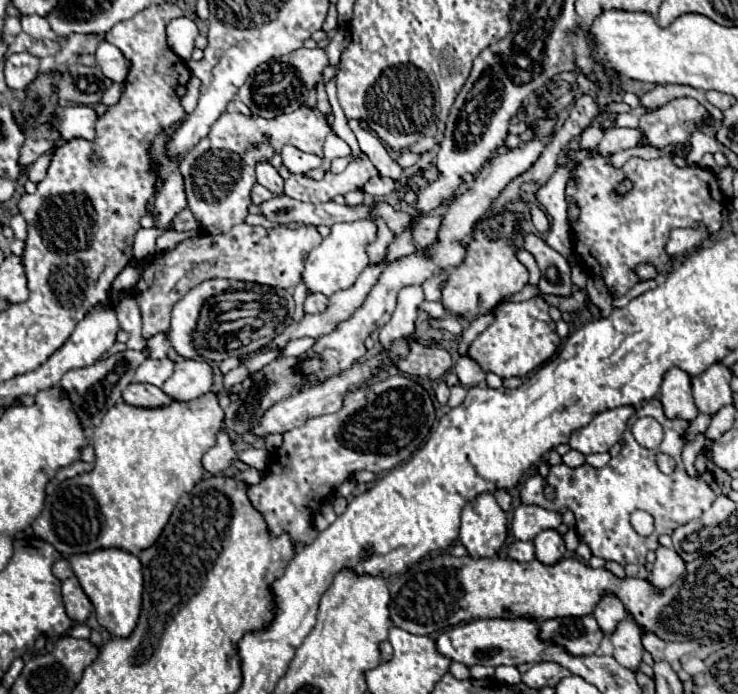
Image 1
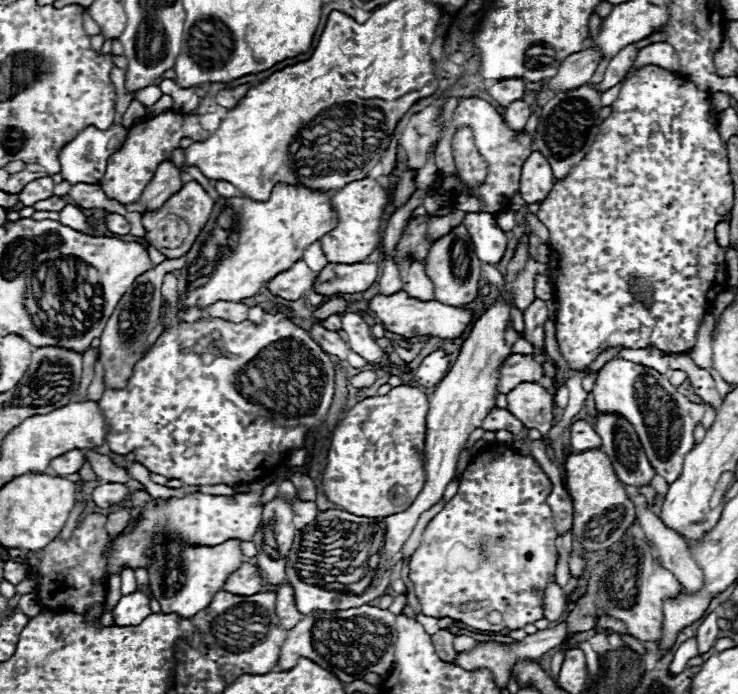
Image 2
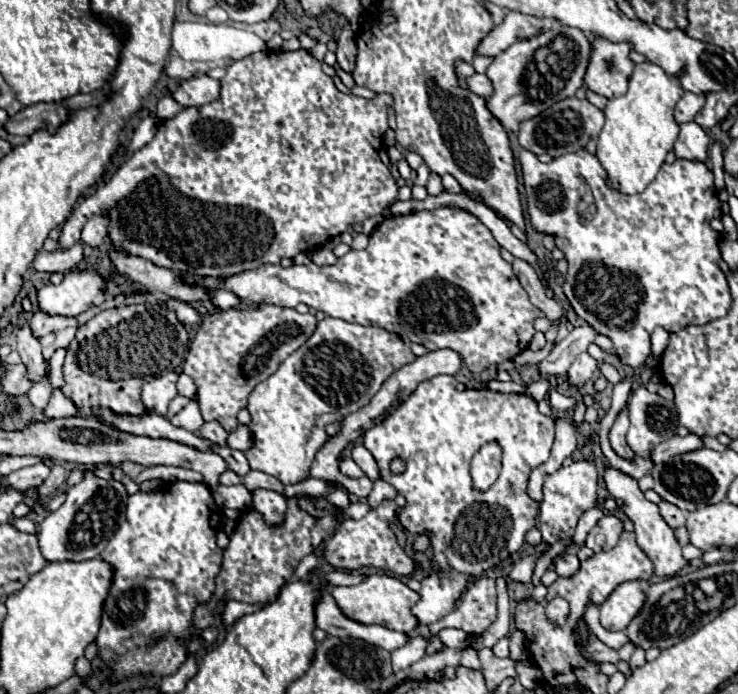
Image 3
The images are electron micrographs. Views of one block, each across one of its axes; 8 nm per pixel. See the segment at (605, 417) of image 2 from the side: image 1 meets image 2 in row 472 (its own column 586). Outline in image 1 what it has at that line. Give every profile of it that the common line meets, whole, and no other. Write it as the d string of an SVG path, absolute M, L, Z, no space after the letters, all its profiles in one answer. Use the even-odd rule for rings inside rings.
M592 616L554 618L540 622L540 640L552 640L572 656L596 654L602 638L604 636Z

